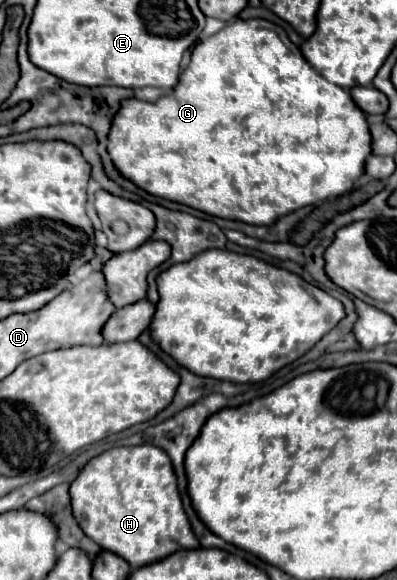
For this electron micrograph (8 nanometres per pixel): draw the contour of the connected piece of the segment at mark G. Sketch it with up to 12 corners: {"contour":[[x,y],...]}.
{"contour":[[238,18],[108,154],[154,196],[268,226],[350,192],[366,114]]}

